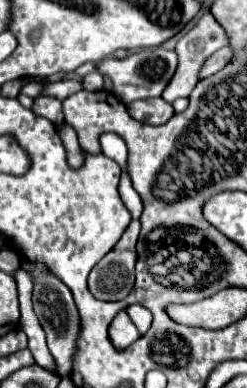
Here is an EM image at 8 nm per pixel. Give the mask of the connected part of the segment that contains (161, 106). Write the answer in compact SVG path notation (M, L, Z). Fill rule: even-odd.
M149 98L149 100L137 100L127 104L129 114L135 120L147 122L147 124L163 124L173 116L173 106L165 102L163 98Z

